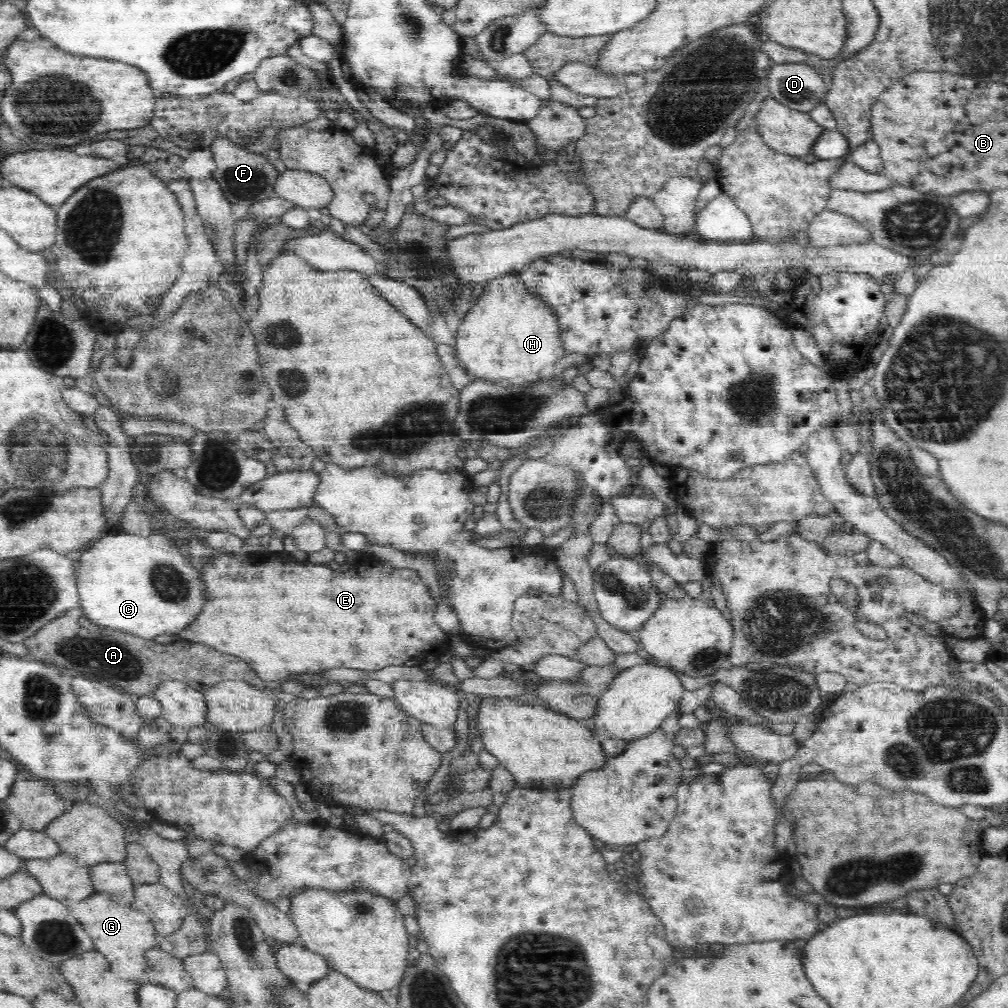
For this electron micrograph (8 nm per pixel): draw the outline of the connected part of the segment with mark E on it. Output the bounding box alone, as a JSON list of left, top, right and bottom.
[178,553,448,682]

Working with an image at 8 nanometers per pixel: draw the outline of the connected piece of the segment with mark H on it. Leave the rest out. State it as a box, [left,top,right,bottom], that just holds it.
[454,272,564,382]

